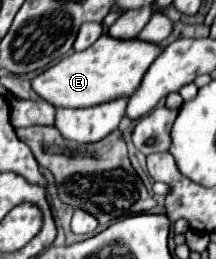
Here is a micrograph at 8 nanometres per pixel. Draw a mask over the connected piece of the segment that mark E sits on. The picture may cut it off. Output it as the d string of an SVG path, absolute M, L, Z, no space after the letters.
M109 34L99 36L99 40L83 52L73 52L63 58L59 64L51 66L43 74L39 74L31 86L33 90L51 102L53 106L63 108L91 108L119 98L131 98L139 88L147 68L155 62L155 58L163 52L163 46L145 42L139 38L119 40Z

